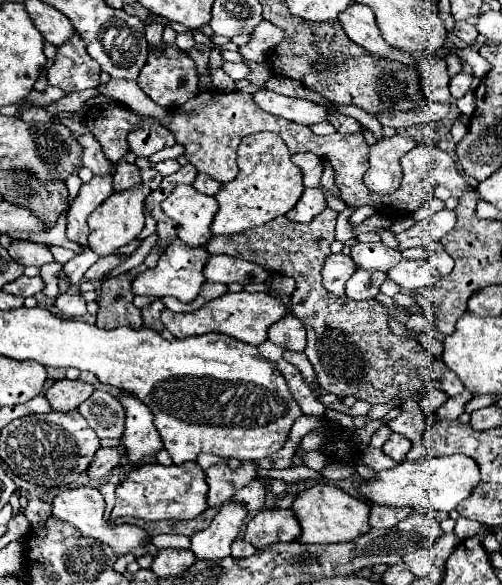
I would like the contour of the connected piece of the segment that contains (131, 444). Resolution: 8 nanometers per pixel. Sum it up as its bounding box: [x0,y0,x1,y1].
[117,395,163,463]

